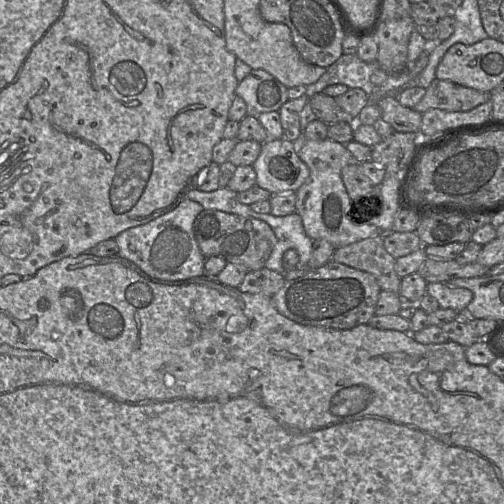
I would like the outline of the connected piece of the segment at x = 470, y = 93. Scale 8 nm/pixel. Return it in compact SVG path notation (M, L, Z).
M435 79L426 88L424 97L413 109L420 113L431 109L467 112L489 100L489 92L481 92L447 80Z

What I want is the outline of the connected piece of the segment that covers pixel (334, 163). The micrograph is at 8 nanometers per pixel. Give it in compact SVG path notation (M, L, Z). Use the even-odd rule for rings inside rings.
M302 134L293 141L298 156L308 166L310 174L303 185L296 191L296 212L301 216L307 235L313 240L326 240L335 248L382 234L378 227L368 221L356 221L356 206L364 200L352 200L343 183L342 169L355 158L344 144L330 139L314 141L306 139Z

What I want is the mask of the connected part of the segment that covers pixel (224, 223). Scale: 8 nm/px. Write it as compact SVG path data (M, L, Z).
M203 209L197 215L193 231L199 249L205 258L221 256L228 263L243 265L249 271L265 267L277 242L274 231L266 222L214 209Z

